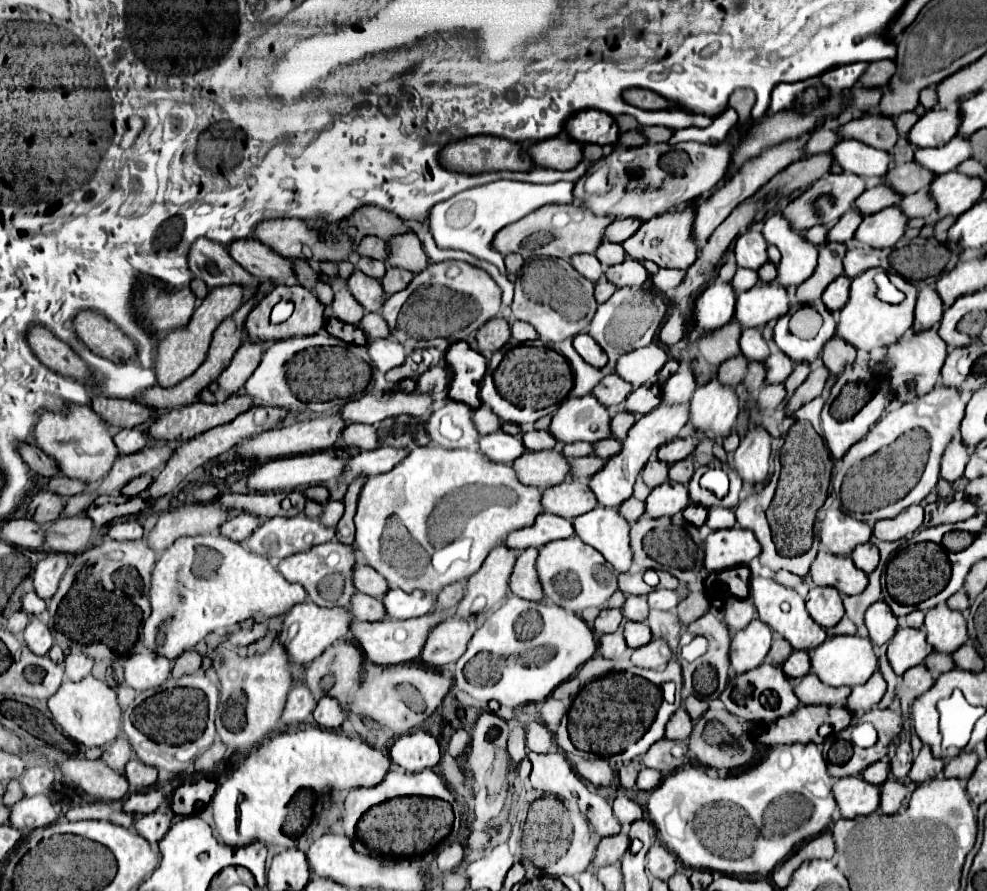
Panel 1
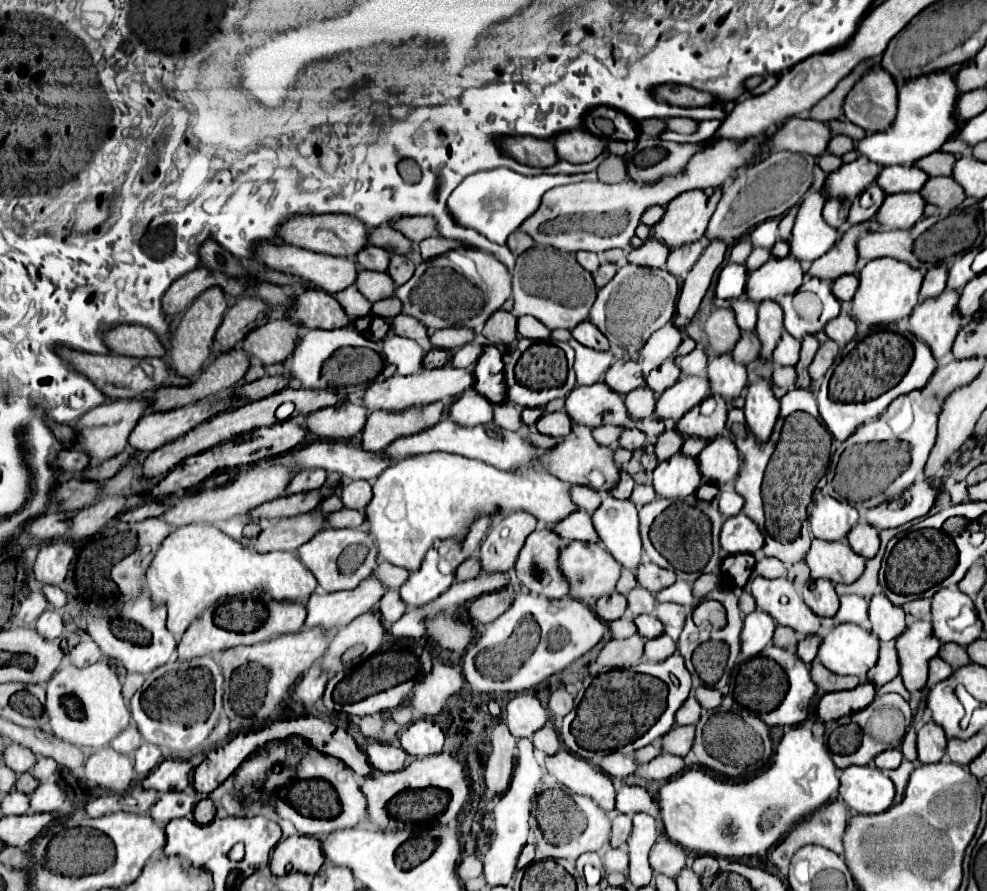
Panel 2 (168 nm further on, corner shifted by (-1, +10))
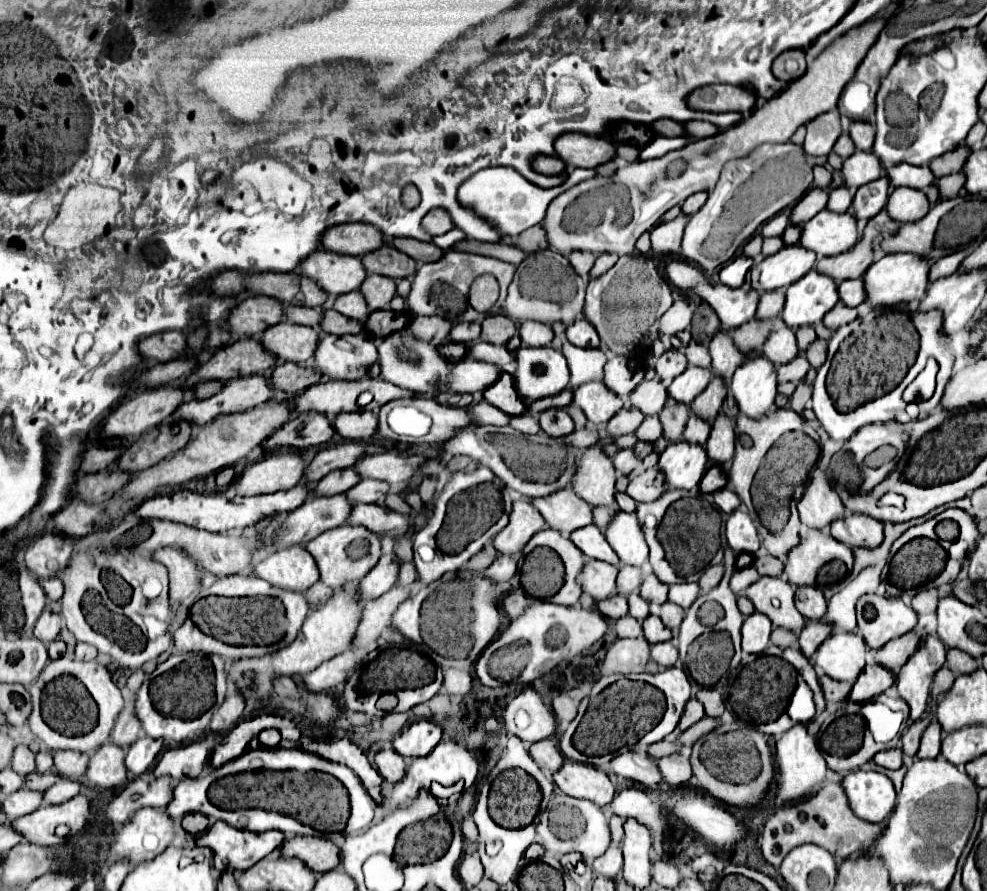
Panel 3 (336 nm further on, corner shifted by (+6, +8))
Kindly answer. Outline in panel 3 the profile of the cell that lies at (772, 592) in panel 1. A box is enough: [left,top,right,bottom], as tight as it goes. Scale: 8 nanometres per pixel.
[746,577,806,633]

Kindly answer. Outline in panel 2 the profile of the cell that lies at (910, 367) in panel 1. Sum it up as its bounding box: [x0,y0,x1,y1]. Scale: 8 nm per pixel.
[911,289,963,359]

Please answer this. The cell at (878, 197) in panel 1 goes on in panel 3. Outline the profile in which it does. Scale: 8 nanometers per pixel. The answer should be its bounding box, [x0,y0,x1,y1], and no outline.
[886,163,934,189]

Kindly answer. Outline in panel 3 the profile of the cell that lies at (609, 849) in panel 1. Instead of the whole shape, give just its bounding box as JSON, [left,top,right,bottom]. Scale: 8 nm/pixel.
[609,815,624,841]

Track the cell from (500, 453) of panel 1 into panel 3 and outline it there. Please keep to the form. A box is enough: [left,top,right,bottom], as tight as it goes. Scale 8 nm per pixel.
[564,429,598,449]

